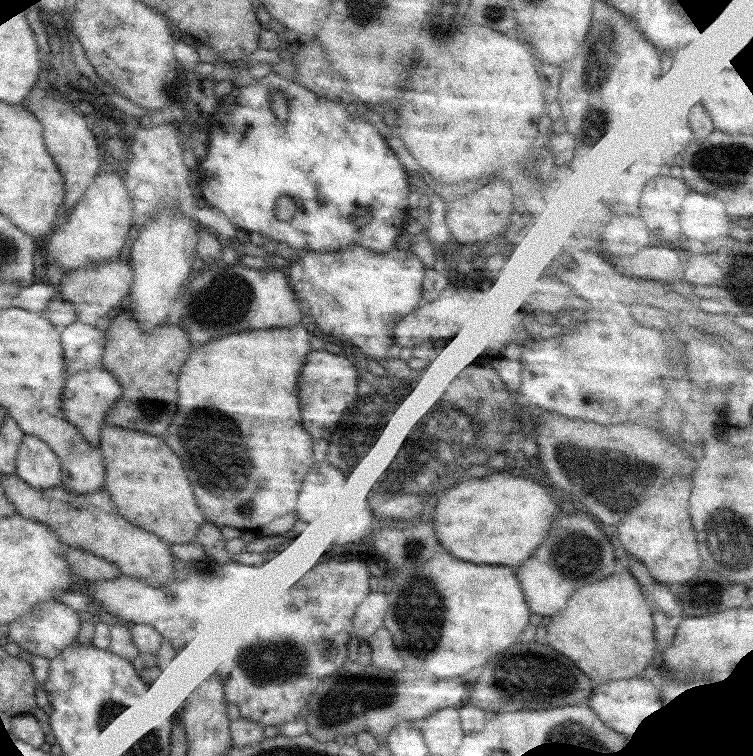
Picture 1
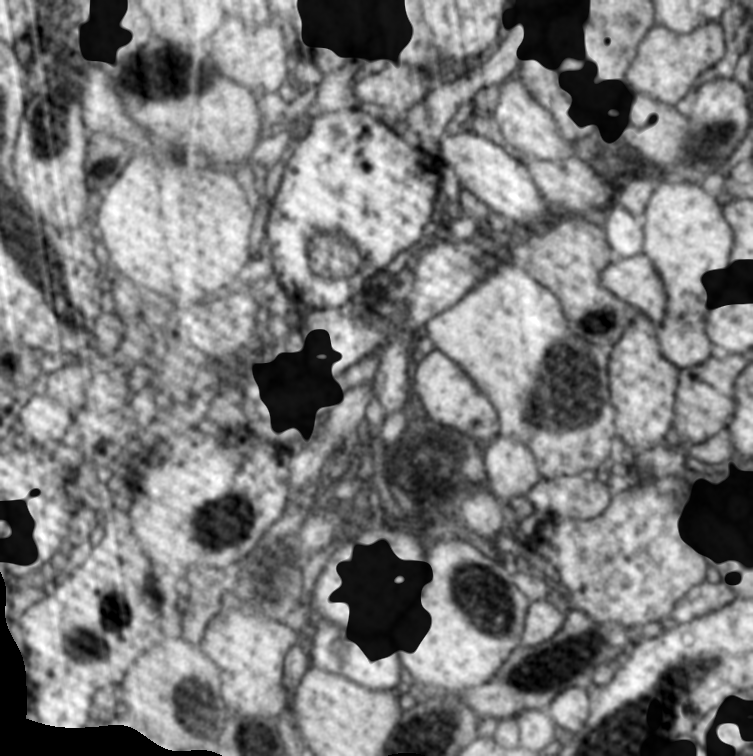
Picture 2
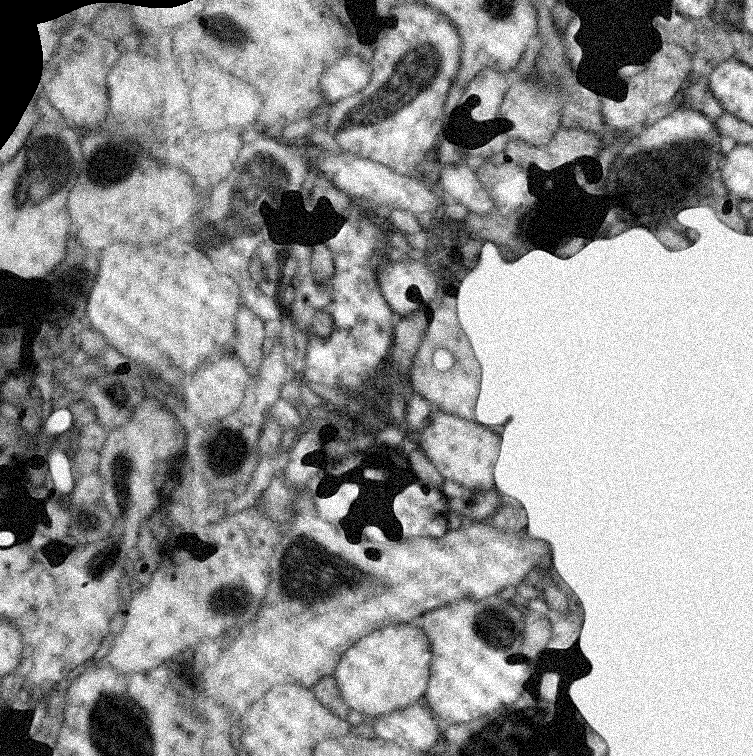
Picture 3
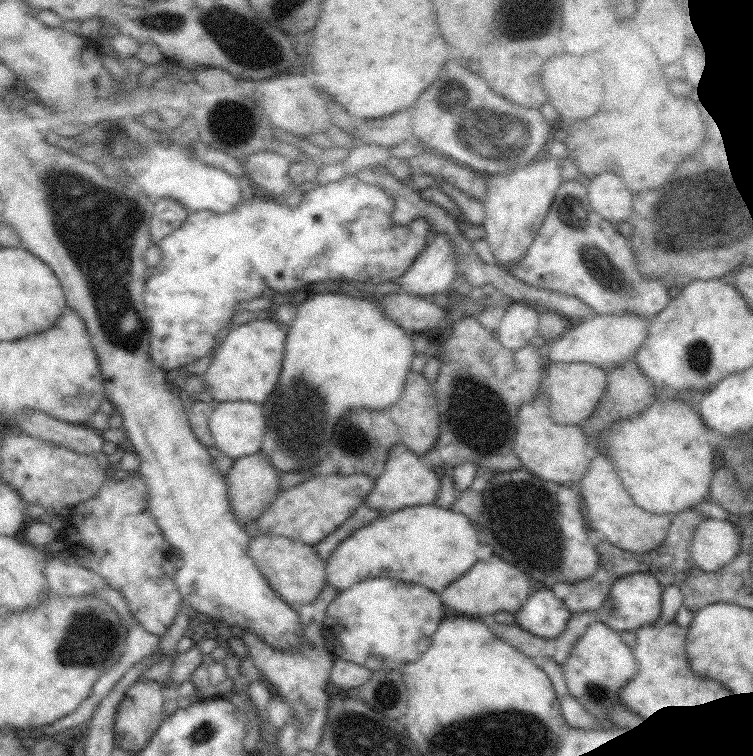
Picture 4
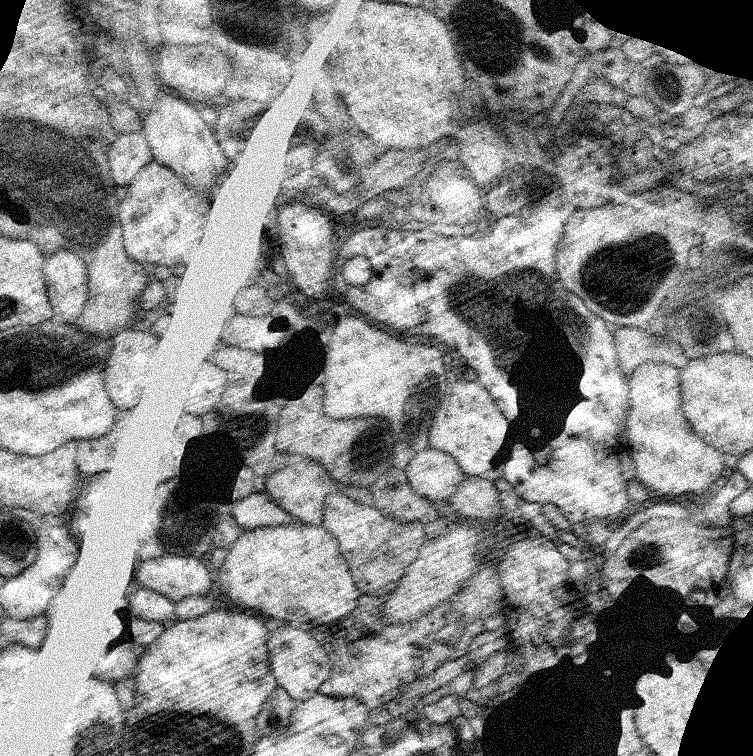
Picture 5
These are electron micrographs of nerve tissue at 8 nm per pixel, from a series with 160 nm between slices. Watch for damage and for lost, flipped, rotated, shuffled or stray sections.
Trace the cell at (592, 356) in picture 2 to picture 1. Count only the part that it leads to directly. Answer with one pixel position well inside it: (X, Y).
(239, 439)

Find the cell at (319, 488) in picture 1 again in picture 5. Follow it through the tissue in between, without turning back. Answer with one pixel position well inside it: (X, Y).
(434, 477)

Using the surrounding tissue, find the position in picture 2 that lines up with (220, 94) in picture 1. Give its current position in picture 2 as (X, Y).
(383, 99)

